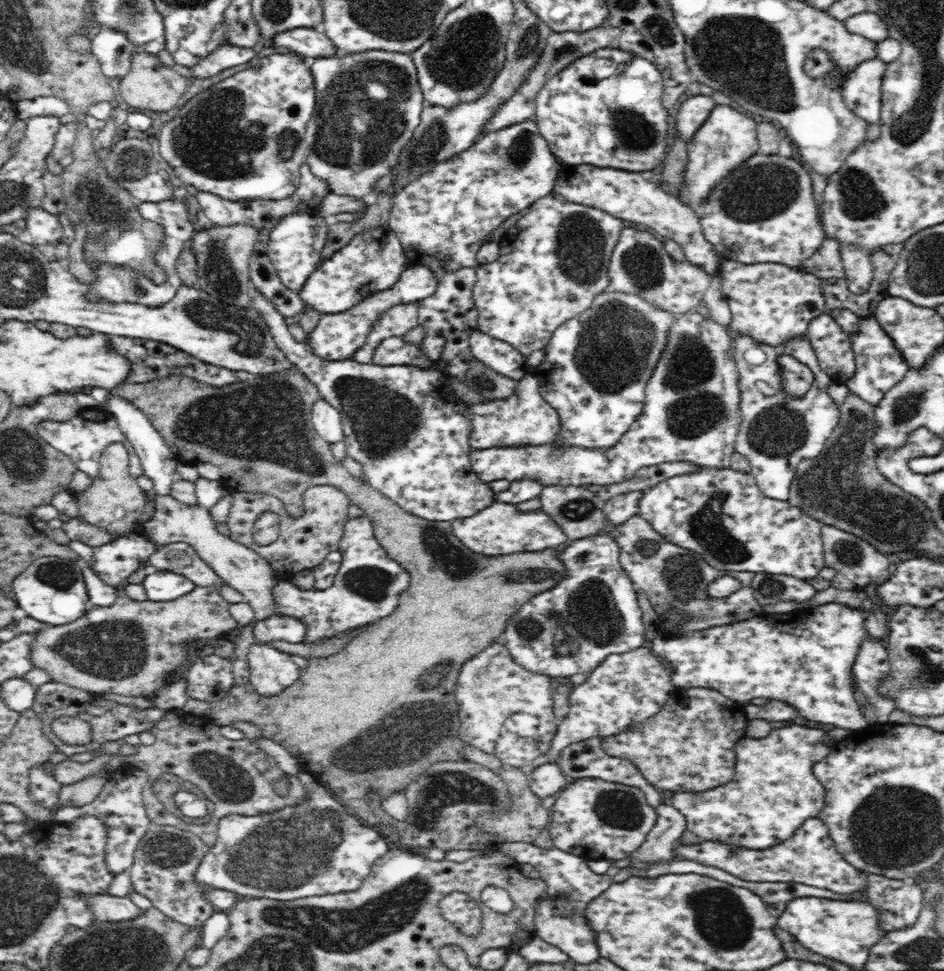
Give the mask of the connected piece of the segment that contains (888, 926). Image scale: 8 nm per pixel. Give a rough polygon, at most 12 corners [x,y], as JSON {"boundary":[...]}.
{"boundary":[[865,874],[858,900],[892,932],[918,920],[925,892],[911,880]]}

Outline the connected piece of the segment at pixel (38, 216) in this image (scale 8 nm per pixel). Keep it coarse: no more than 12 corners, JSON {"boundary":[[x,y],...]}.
{"boundary":[[26,208],[21,224],[36,247],[57,244],[64,234],[56,214]]}

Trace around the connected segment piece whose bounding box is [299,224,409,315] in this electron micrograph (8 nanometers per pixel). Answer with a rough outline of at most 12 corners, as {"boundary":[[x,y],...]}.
{"boundary":[[386,224],[356,234],[299,295],[323,315],[394,286],[408,267]]}

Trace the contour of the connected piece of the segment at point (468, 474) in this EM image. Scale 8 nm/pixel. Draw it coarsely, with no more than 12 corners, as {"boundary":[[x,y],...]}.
{"boundary":[[254,289],[286,359],[338,410],[347,456],[405,512],[495,502],[445,371],[321,359]]}

